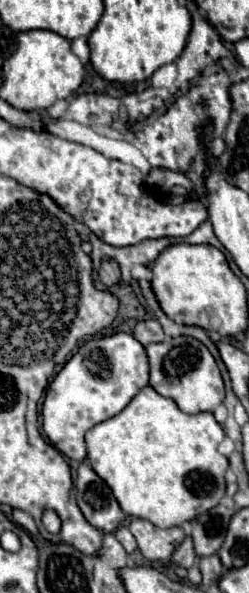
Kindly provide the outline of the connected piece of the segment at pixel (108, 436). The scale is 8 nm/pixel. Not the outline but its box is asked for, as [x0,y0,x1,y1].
[86,387,228,527]

